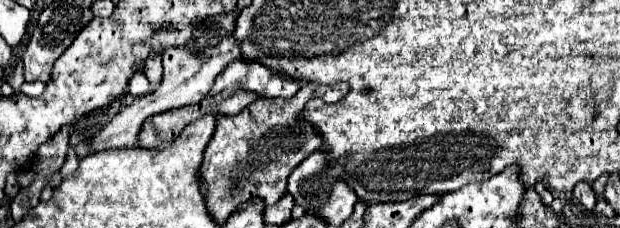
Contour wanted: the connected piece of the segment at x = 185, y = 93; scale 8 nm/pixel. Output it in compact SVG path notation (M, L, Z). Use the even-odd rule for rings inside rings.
M233 34L225 36L217 46L205 48L201 56L193 56L187 48L167 48L163 52L163 82L161 88L145 94L141 98L135 98L133 104L119 110L111 122L93 138L93 150L107 150L107 148L131 148L137 144L137 132L141 130L141 124L155 114L181 108L187 104L197 104L209 94L209 88L213 88L213 80L217 74L233 60L241 58L241 44L237 44L237 38Z

